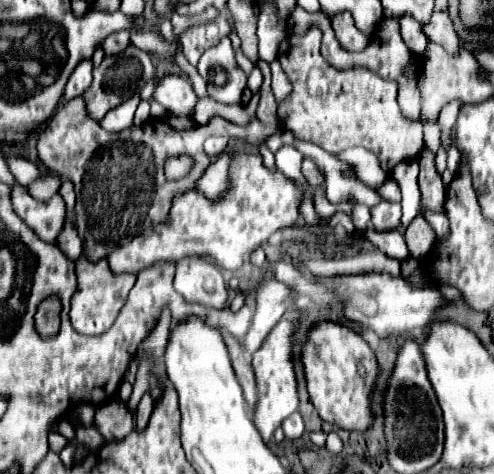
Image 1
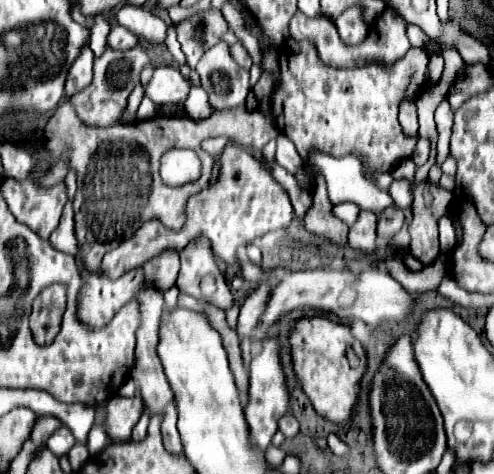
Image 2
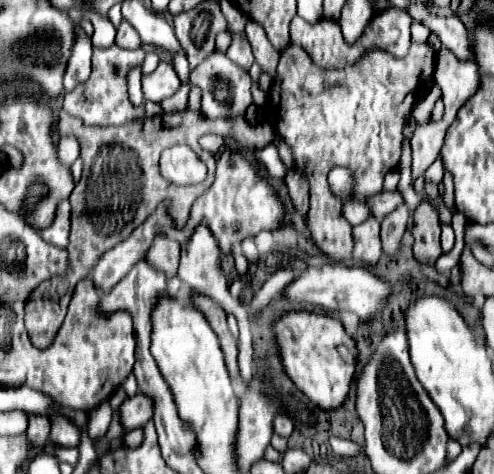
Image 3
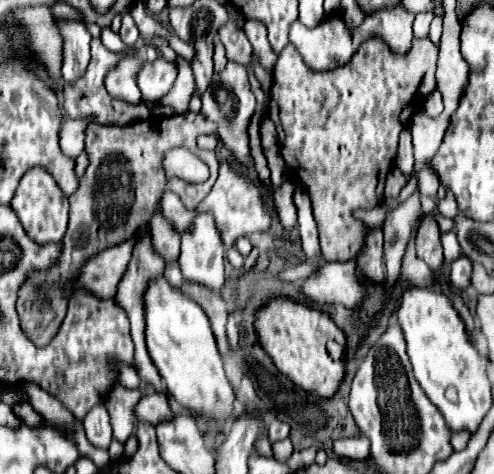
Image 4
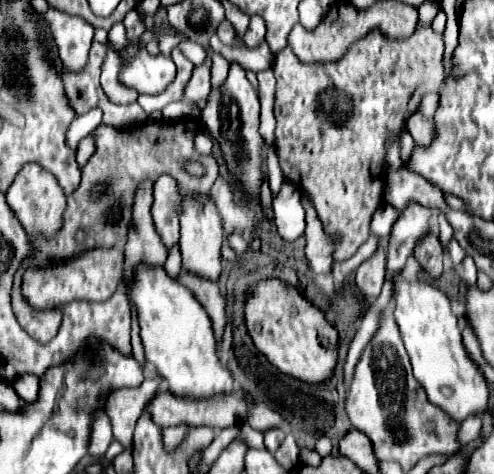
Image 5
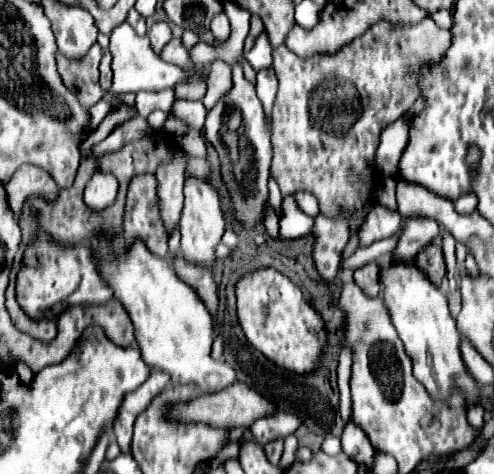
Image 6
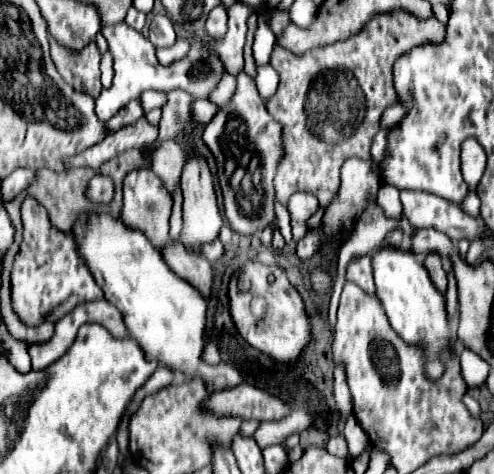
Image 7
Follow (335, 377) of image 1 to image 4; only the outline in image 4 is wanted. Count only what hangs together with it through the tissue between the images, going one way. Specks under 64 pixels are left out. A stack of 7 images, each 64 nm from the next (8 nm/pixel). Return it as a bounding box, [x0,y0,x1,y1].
[254,296,346,396]

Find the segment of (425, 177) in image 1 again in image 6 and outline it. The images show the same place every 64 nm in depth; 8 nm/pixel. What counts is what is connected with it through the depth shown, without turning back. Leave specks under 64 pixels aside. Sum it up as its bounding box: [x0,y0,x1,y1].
[416,244,446,286]

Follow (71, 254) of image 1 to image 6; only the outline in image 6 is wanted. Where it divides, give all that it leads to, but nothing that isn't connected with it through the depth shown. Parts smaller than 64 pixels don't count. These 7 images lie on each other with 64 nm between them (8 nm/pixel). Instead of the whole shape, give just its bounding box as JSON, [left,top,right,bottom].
[4,164,58,214]

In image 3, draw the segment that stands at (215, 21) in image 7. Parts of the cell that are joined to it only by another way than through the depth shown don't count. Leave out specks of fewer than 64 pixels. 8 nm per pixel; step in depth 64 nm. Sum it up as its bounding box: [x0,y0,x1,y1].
[226,32,254,70]

